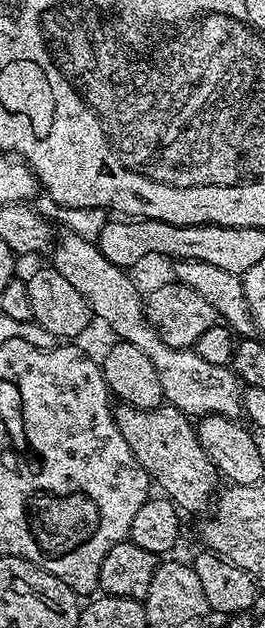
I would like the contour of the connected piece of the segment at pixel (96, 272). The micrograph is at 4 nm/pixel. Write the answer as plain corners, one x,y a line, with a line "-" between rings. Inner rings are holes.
70,231
62,232
56,238
52,246
52,268
63,275
83,299
91,307
94,318
102,321
117,341
126,341
143,351
147,359
151,359
155,367
155,375
159,375
159,383
163,387
163,395
168,404
175,406
181,413
193,419
208,417
210,413
217,413
221,417
234,419
242,416
241,395
242,382
232,368
224,365
212,365
207,359
199,359
199,355
193,349
172,349
163,343
163,339
151,327
151,323
145,317
145,302
143,293
137,290
135,282
129,278
126,270
120,269
96,244
83,236

